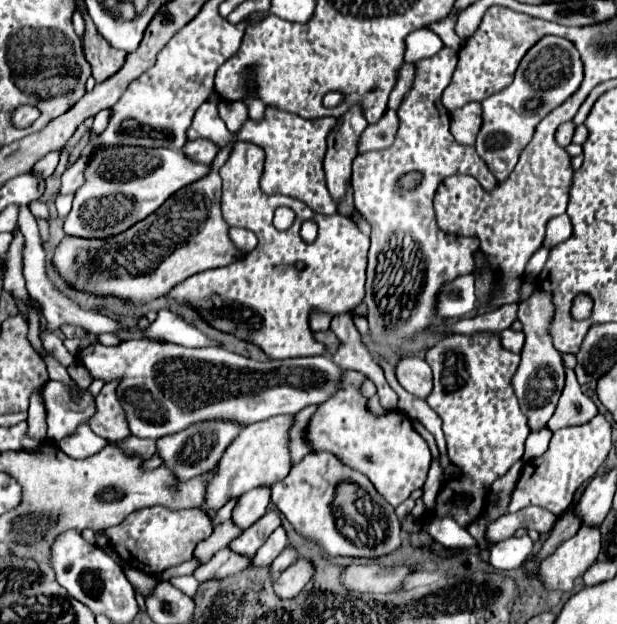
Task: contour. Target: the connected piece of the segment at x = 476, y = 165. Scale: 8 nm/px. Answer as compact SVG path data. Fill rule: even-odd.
M443 46L443 52L427 60L419 60L415 64L415 80L411 90L405 94L397 116L399 116L399 130L395 136L395 144L387 150L365 152L353 160L353 176L351 184L355 190L355 208L367 218L371 224L371 248L369 248L369 264L367 264L367 294L365 304L369 308L369 328L371 338L375 342L387 346L401 346L405 340L417 336L435 320L435 298L443 282L453 280L463 274L473 274L475 270L475 252L479 250L479 240L465 238L465 236L451 236L443 232L435 222L433 210L433 196L437 186L453 174L471 174L479 180L485 190L497 186L495 176L475 152L473 146L459 144L449 132L449 112L441 104L441 94L451 82L451 74L457 66L457 52L453 48ZM407 172L419 172L421 184L415 190L399 190L399 180Z

